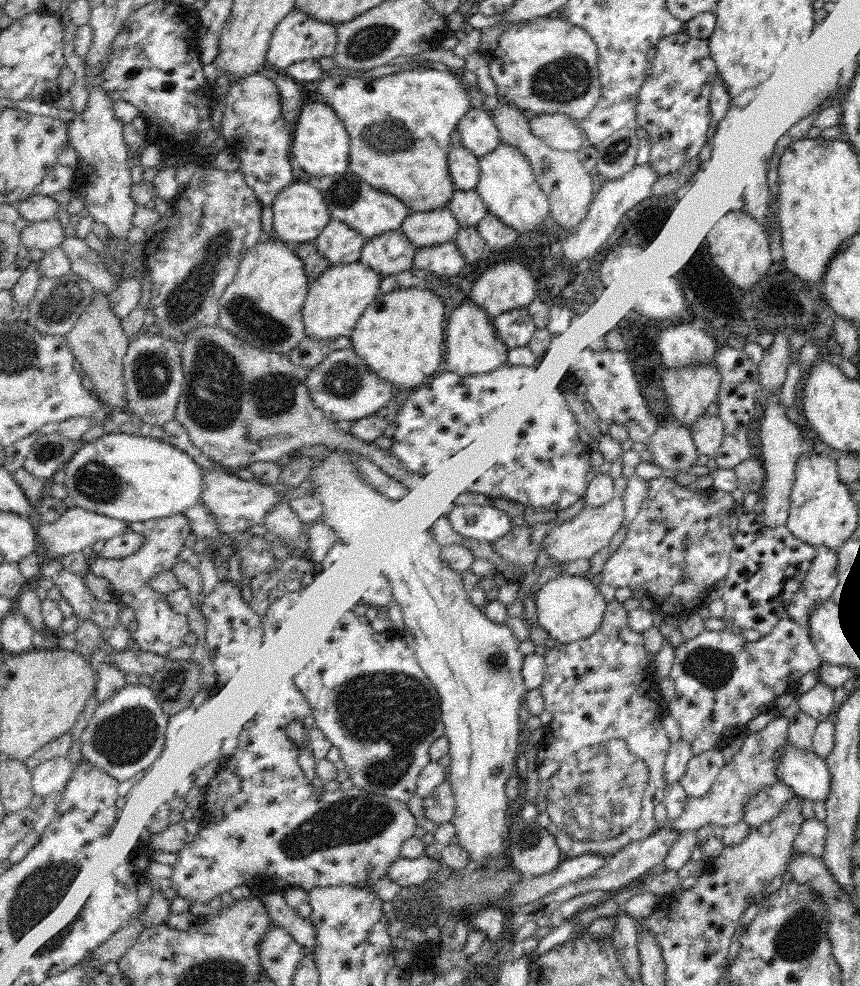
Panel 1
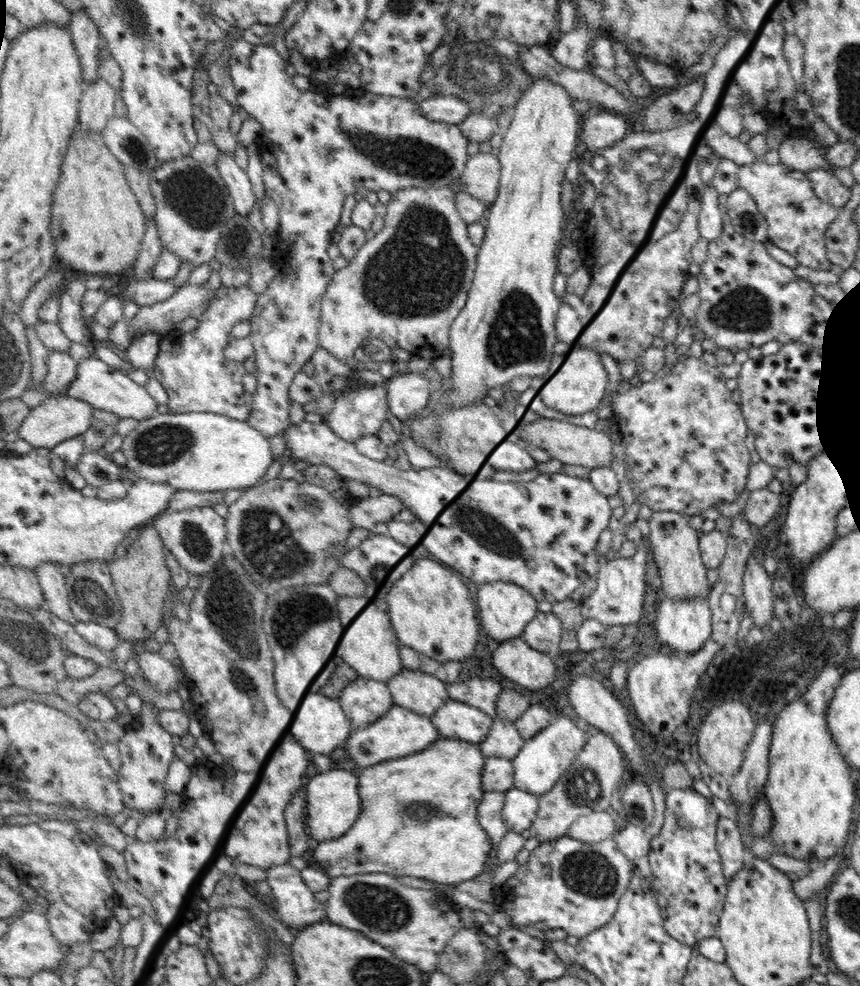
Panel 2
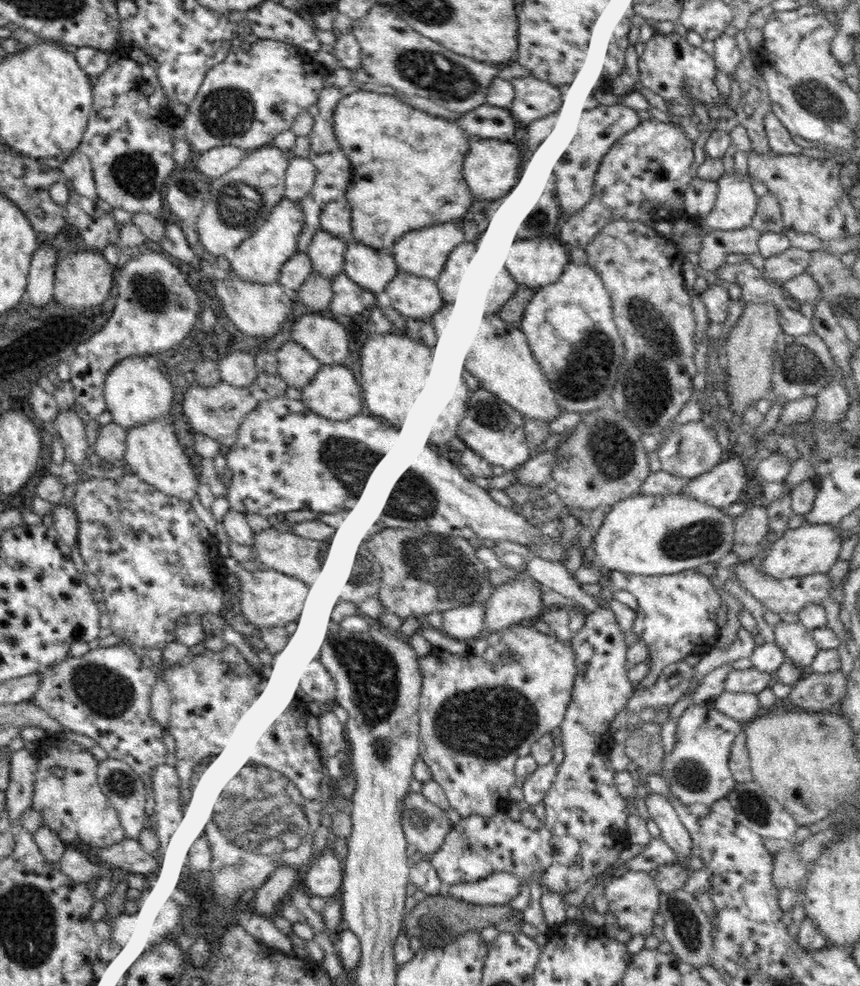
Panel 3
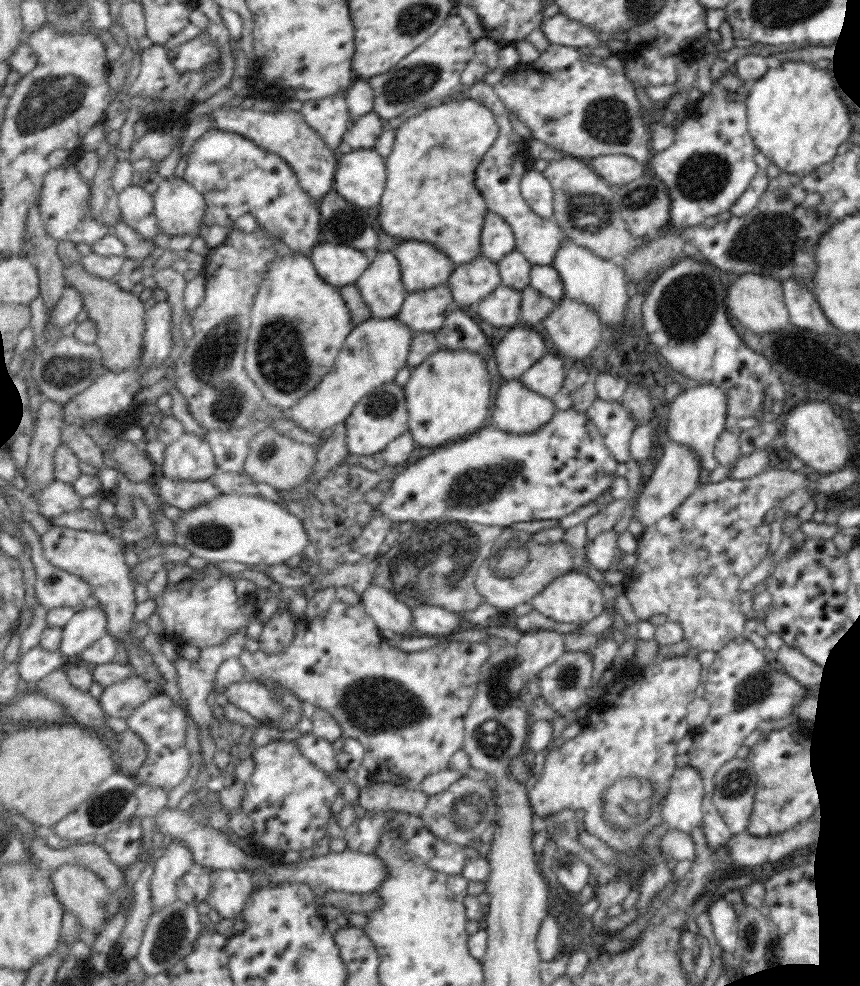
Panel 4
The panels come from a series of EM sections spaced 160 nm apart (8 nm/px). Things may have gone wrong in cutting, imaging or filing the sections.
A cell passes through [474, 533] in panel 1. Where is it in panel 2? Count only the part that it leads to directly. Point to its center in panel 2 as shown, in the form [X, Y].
[502, 455]

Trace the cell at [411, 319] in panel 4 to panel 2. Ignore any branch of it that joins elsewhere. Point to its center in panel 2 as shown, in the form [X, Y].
[422, 693]

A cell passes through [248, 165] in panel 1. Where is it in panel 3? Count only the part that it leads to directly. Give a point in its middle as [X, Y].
[586, 139]

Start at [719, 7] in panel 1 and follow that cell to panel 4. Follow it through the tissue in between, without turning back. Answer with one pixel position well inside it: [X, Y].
[794, 115]

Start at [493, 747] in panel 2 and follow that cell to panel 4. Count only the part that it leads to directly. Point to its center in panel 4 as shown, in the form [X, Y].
[513, 269]

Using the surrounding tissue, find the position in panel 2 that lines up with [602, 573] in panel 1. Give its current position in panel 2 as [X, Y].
[613, 412]

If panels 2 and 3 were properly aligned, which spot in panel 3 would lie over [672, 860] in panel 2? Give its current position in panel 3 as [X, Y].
[143, 139]

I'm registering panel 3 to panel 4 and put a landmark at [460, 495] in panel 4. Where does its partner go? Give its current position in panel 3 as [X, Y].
[408, 500]

